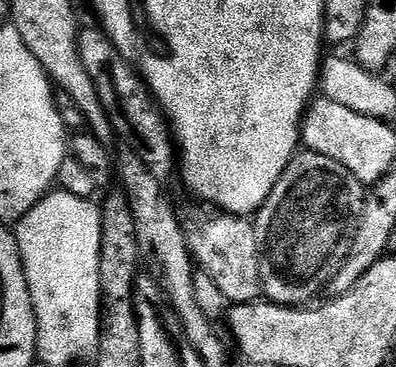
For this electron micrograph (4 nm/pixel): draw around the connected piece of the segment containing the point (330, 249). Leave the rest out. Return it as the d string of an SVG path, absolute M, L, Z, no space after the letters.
M305 150L293 157L279 182L271 190L261 211L256 213L253 229L255 246L259 246L259 274L261 291L270 304L305 306L309 299L328 285L345 262L345 255L353 245L357 221L361 218L362 185L342 164L331 158Z

